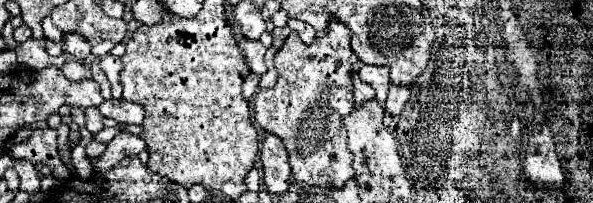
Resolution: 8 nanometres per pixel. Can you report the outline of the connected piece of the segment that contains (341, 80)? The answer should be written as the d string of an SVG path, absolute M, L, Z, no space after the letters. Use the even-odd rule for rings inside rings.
M332 21L326 29L324 37L318 37L312 41L312 45L304 45L296 31L288 35L282 49L274 57L274 65L280 73L276 87L272 89L260 89L254 99L254 119L256 123L282 139L288 161L292 167L294 181L304 187L342 187L348 179L354 179L352 169L352 153L346 147L346 129L342 127L342 117L346 117L354 109L354 97L352 97L352 47L350 47L350 31L346 25Z

